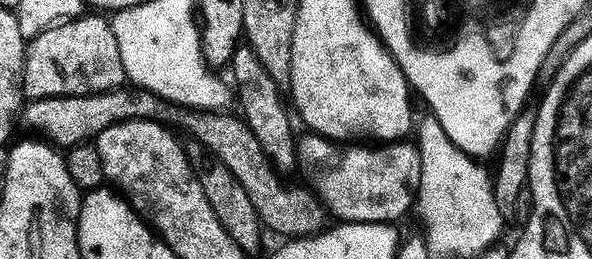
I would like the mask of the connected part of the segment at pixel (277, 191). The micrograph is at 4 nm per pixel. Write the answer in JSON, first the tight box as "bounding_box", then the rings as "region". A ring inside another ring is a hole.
{"bounding_box":[22,88,330,240],"region":[[[121,88],[108,94],[87,94],[77,98],[37,98],[23,107],[22,122],[64,152],[76,146],[95,143],[100,134],[114,124],[159,122],[173,127],[181,126],[186,133],[192,134],[188,136],[202,143],[211,154],[218,156],[218,160],[222,160],[222,164],[226,164],[226,168],[230,168],[230,172],[234,172],[234,176],[238,176],[242,188],[246,188],[246,196],[250,196],[250,204],[254,204],[261,223],[269,231],[272,229],[274,233],[281,234],[284,240],[310,238],[313,234],[321,233],[330,222],[324,203],[303,185],[287,186],[284,183],[287,181],[267,158],[251,128],[239,117],[231,118],[230,115],[228,112],[186,110],[165,102],[149,90]]]}

